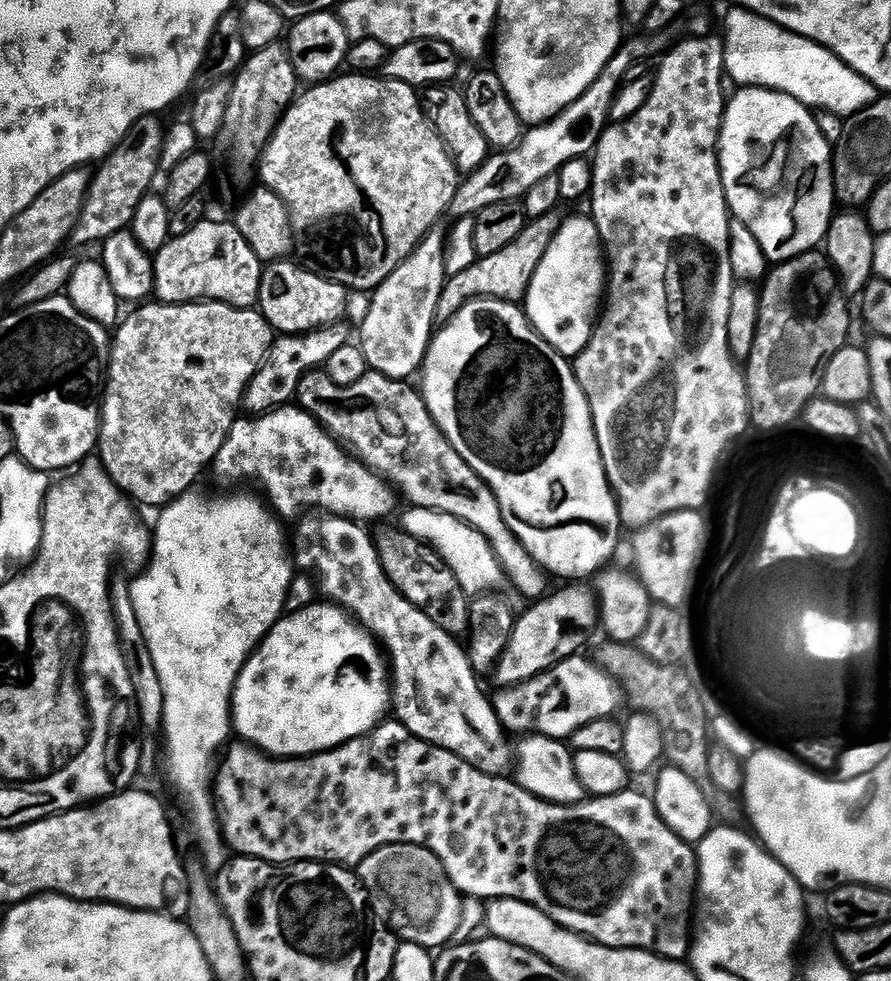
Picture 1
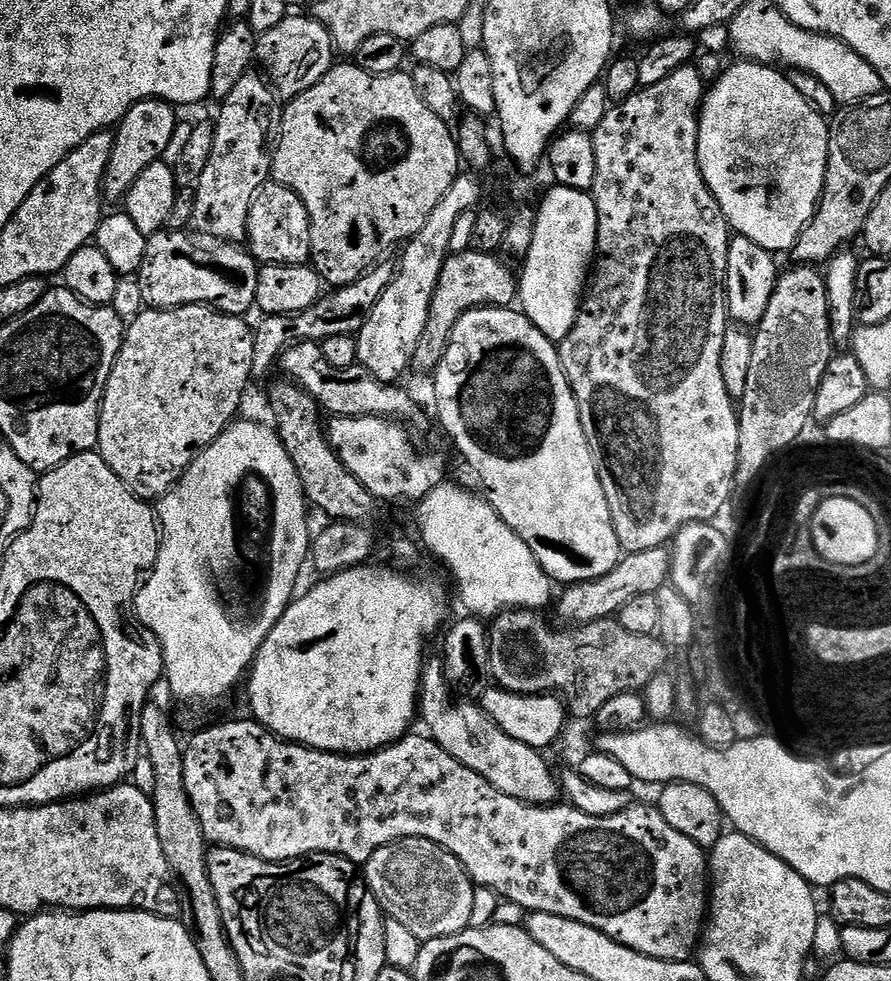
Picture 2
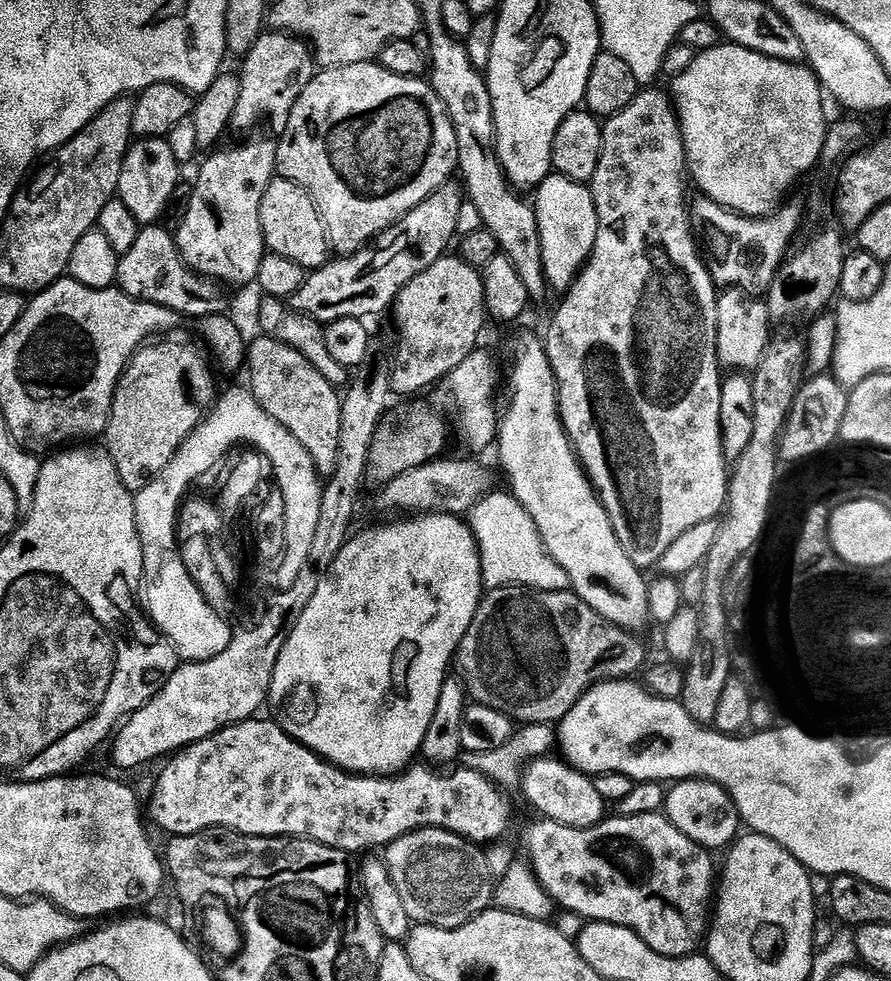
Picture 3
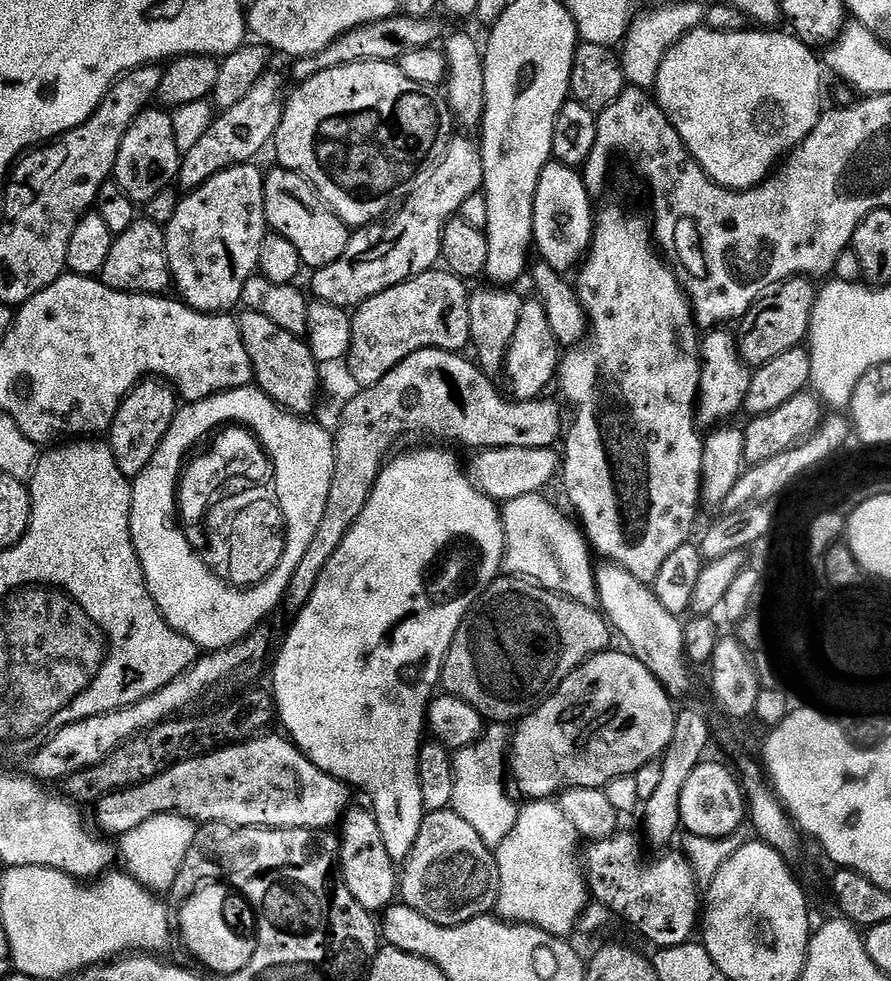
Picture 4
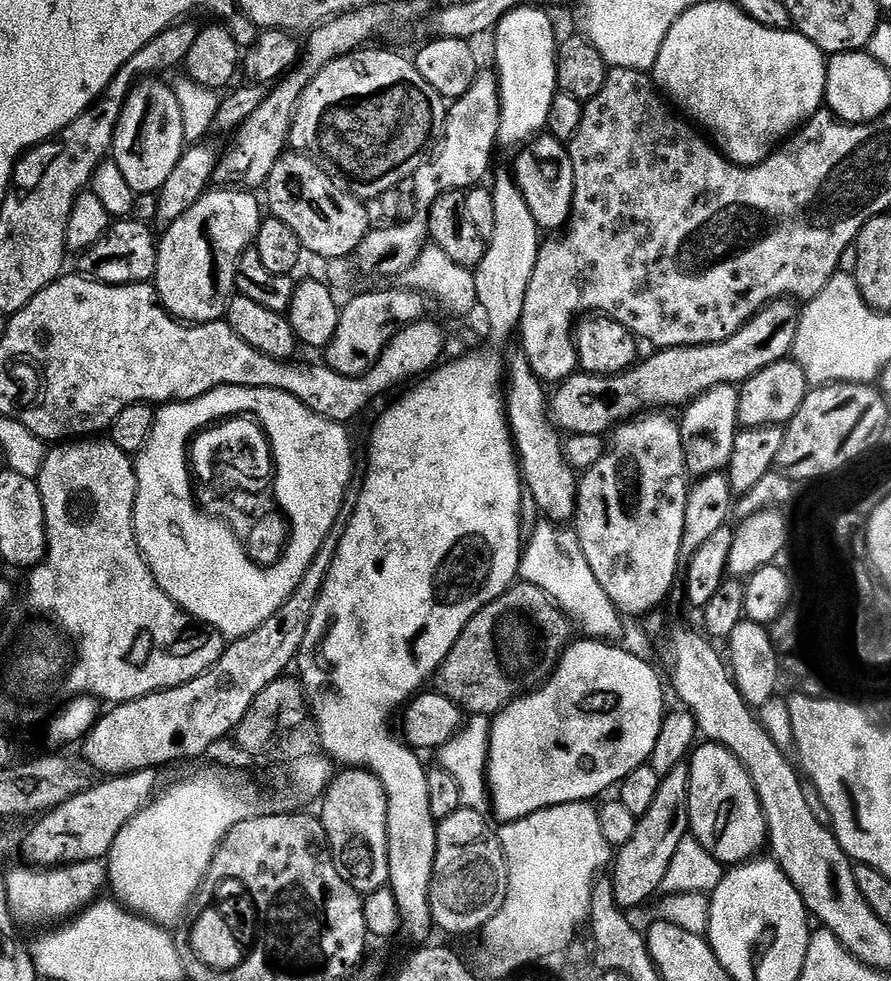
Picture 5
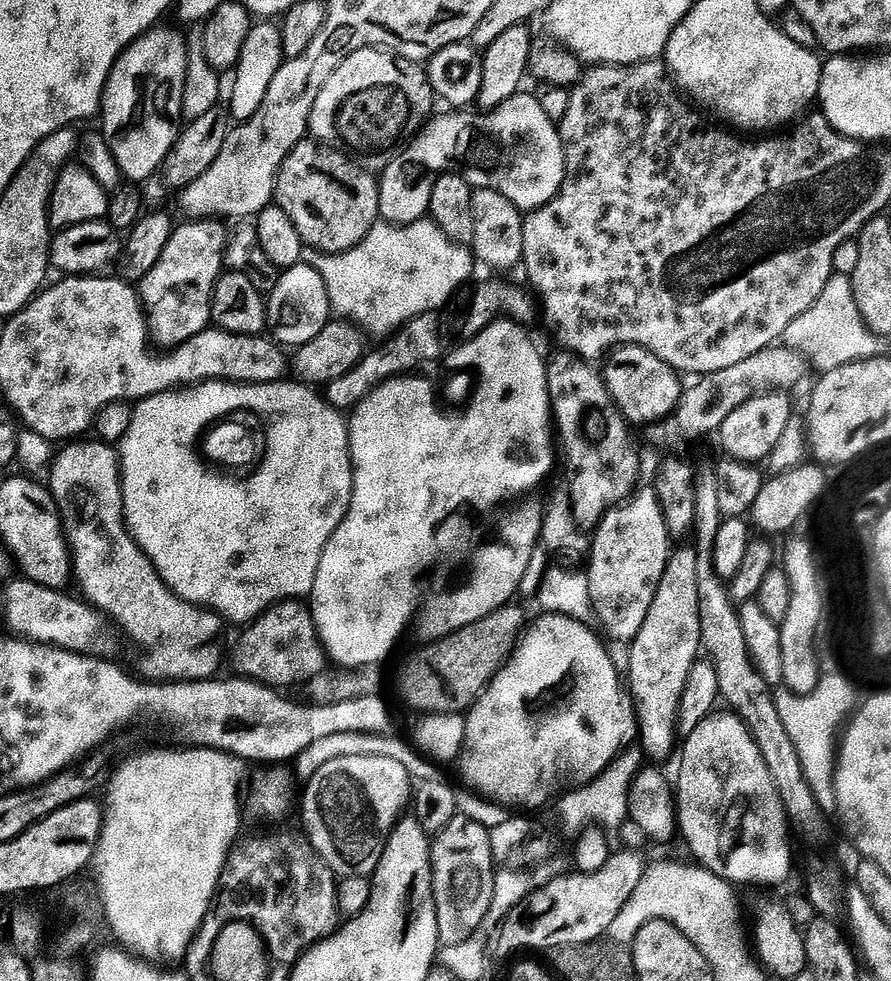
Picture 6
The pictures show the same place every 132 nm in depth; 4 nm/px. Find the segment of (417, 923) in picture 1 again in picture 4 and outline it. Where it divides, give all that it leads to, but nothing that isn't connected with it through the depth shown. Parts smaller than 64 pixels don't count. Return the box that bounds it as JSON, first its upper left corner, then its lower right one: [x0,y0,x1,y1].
[420,810,499,928]

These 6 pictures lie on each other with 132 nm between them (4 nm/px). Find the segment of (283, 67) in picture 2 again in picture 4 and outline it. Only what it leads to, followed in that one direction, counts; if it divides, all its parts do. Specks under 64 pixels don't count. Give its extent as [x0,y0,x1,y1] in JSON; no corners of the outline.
[178,70,285,190]

